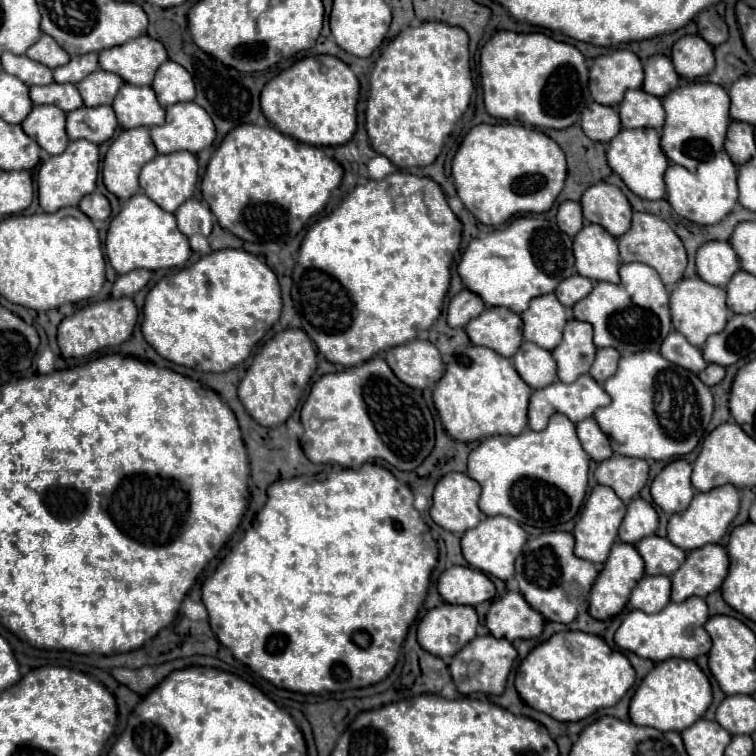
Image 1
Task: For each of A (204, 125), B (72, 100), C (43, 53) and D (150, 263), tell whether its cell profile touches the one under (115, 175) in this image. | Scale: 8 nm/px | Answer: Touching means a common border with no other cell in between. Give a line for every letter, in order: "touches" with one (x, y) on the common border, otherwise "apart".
A: touches (152, 141)
B: apart
C: apart
D: touches (130, 196)

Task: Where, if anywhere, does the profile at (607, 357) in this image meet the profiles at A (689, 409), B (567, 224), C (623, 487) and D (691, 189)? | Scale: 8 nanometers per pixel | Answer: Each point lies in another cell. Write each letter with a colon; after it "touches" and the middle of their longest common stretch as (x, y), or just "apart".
A: touches (613, 373)
B: apart
C: apart
D: apart

